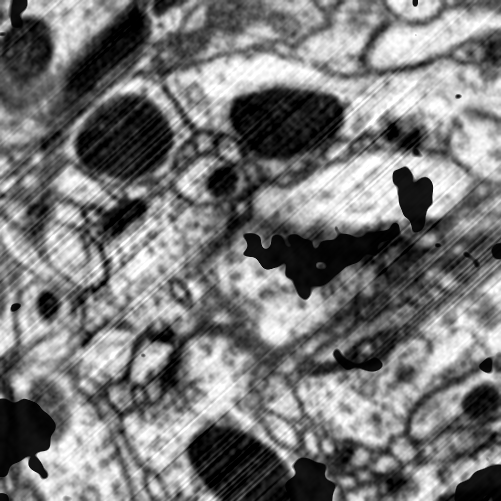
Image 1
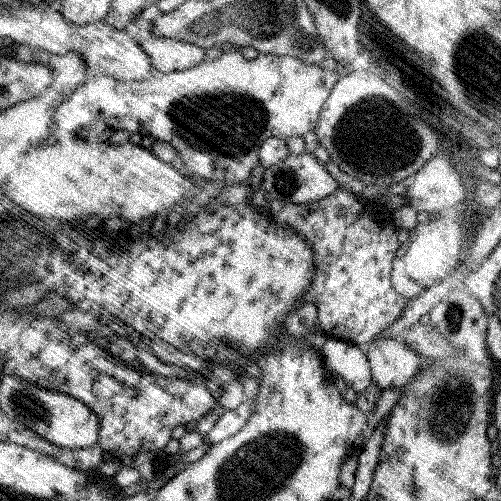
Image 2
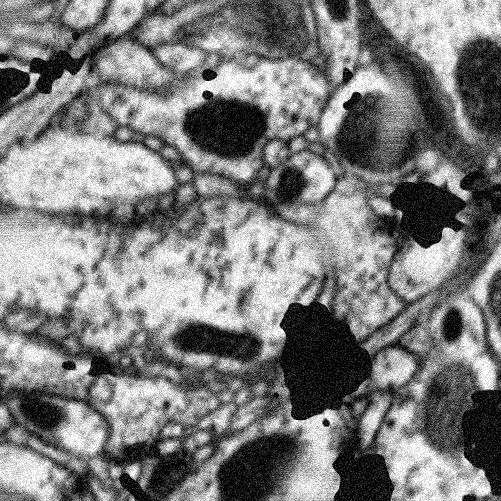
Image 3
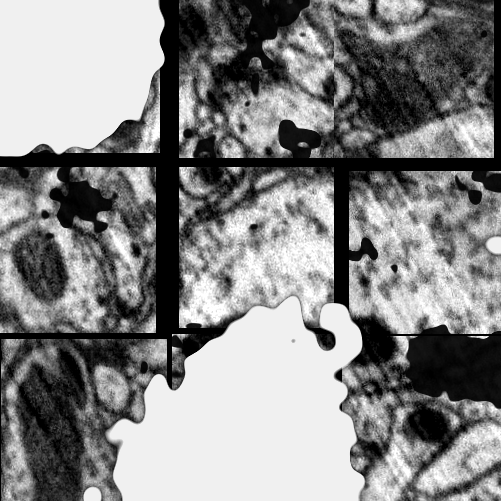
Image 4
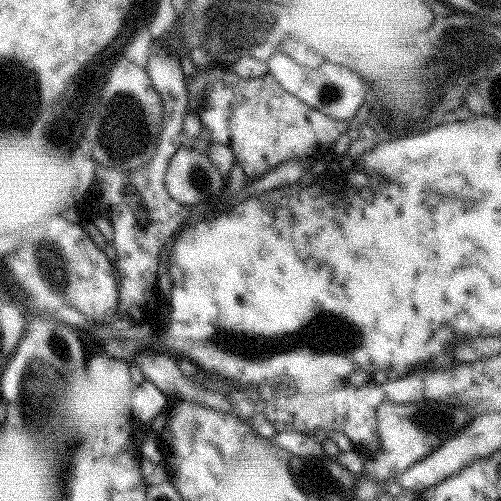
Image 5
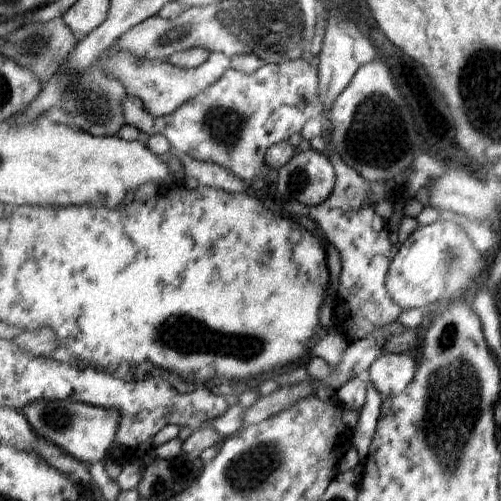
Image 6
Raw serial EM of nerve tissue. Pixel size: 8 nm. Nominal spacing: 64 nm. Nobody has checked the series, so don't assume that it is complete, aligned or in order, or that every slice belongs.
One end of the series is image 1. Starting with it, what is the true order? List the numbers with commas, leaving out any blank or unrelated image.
1, 2, 3, 6, 5, 4

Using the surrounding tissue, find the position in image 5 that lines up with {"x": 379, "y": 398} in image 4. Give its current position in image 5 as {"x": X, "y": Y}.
{"x": 371, "y": 397}

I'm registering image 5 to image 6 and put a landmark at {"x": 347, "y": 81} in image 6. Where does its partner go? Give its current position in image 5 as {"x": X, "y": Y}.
{"x": 153, "y": 81}

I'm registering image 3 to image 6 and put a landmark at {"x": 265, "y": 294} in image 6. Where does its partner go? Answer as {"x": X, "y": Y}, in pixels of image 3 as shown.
{"x": 265, "y": 294}

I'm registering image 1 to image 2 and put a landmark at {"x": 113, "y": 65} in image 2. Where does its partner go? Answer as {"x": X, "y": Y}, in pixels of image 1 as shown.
{"x": 387, "y": 65}

